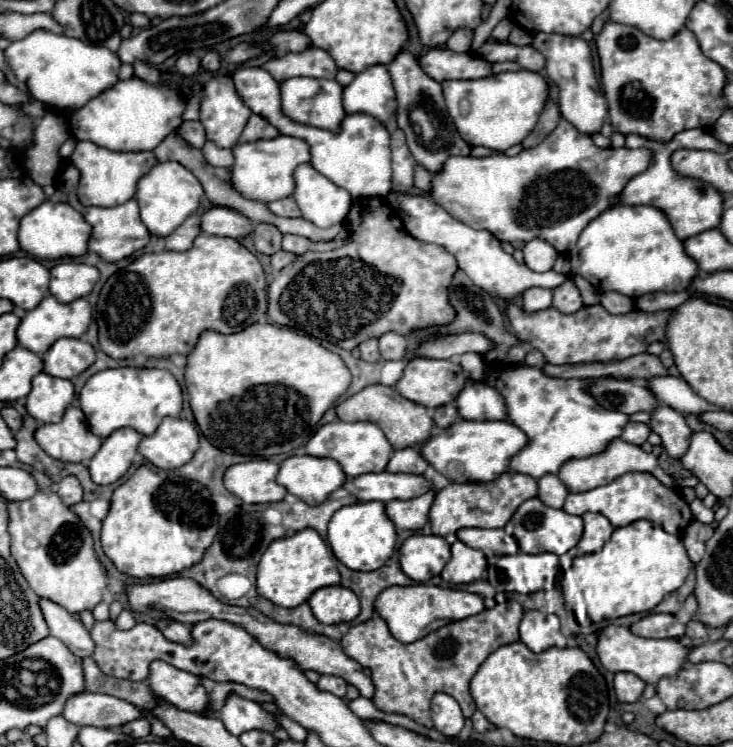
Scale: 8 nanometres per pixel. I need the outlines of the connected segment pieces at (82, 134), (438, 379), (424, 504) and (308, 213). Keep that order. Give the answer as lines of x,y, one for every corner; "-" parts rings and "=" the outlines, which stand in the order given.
131,77
127,81
119,81
115,87
103,91
101,95
89,99
83,107
73,111
69,117
69,127
75,139
91,141
111,151
153,151
169,133
177,129
177,125
181,125
183,109
185,101
177,91
169,89
167,85
145,85
145,81
=
415,357
407,363
397,391
423,407
437,407
453,401
465,387
467,373
459,363
=
429,489
427,493
409,501
389,501
385,505
385,513
397,529
419,531
427,523
427,513
433,503
433,497
435,489
=
301,163
295,173
295,193
301,215
317,227
331,227
343,223
351,209
351,195
331,183
325,175
317,173
311,163

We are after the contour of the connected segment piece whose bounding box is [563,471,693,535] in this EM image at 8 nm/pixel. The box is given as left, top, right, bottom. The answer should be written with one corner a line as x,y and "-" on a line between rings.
639,471
637,473
625,473
625,475
617,477
613,483
591,489
591,491
569,493
563,509
571,515
583,515
587,511
601,513
611,521
613,527
625,527
633,521
647,519
647,521
663,525
663,529
667,533
673,533
673,535
681,535
685,531
685,527
693,521
689,505
677,489
663,485
651,473
639,473

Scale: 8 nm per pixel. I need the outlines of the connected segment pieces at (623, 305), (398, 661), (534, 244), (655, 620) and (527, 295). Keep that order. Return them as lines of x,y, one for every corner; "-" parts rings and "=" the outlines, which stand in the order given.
607,291
601,295
601,305
613,313
613,315
621,315
621,313
629,313
635,305
633,305
633,299
631,297
625,297
621,293
613,293
613,291
=
517,601
497,603
493,609
485,609
479,615
447,623
445,627
429,633
415,643
401,643
391,633
387,623
375,613
369,621
353,625
343,635
341,645
345,653
371,671
375,685
373,705
385,713
407,715
413,721
431,729
429,701
435,693
451,695
463,709
465,717
475,713
475,701
469,693
469,681
477,673
479,665
501,645
519,641
519,621
523,607
=
533,239
523,247
523,255
525,255
525,265
533,271
549,271
557,259
557,251
541,241
541,239
=
653,613
631,625
631,631
649,639
681,639
685,635
685,625
675,615
=
527,289
523,293
523,311
535,313
551,307
551,295
553,291
549,289

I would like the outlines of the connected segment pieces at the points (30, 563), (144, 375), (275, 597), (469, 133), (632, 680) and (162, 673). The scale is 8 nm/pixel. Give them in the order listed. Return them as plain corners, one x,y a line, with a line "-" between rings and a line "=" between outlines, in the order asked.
43,491
29,501
9,503
9,513
11,553
29,587
39,597
65,607
71,615
93,611
105,597
107,575
95,559
91,533
85,529
81,519
71,513
55,493
45,495
=
105,369
89,377
79,393
79,407
87,417
89,429
97,437
107,437
121,427
131,427
141,435
151,435
163,417
179,417
181,405
181,387
165,369
=
303,529
291,537
273,541
257,565
257,593
279,607
297,607
307,601
313,591
339,585
339,581
341,575
335,557
315,529
=
515,71
499,73
475,81
443,81
443,95
459,135
471,147
487,147
505,151
521,143
537,123
537,117
547,99
547,83
539,73
=
615,673
615,693
621,703
635,703
645,689
645,683
633,673
=
153,661
149,667
149,687
163,701
193,713
207,711
205,689
197,675
175,669
165,661

